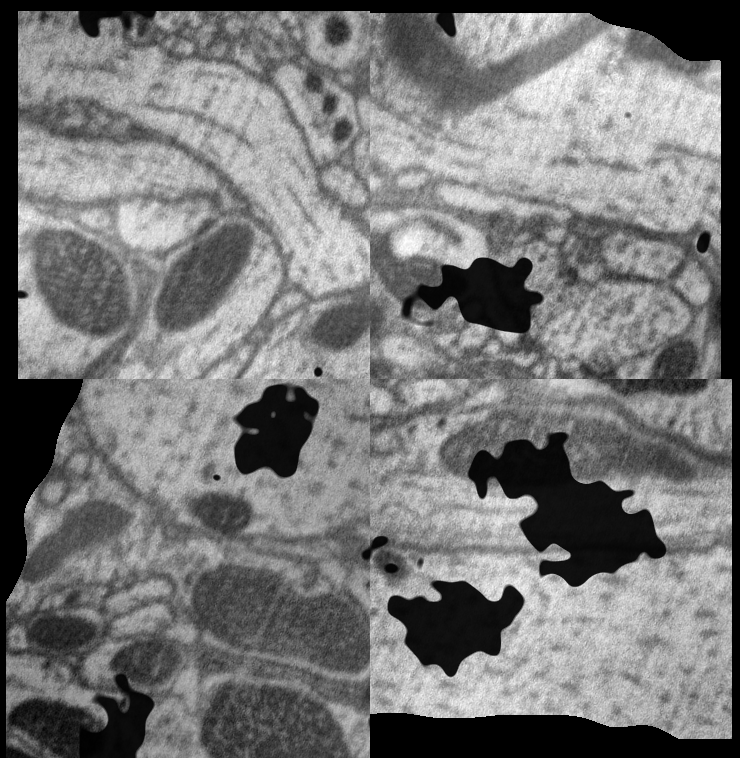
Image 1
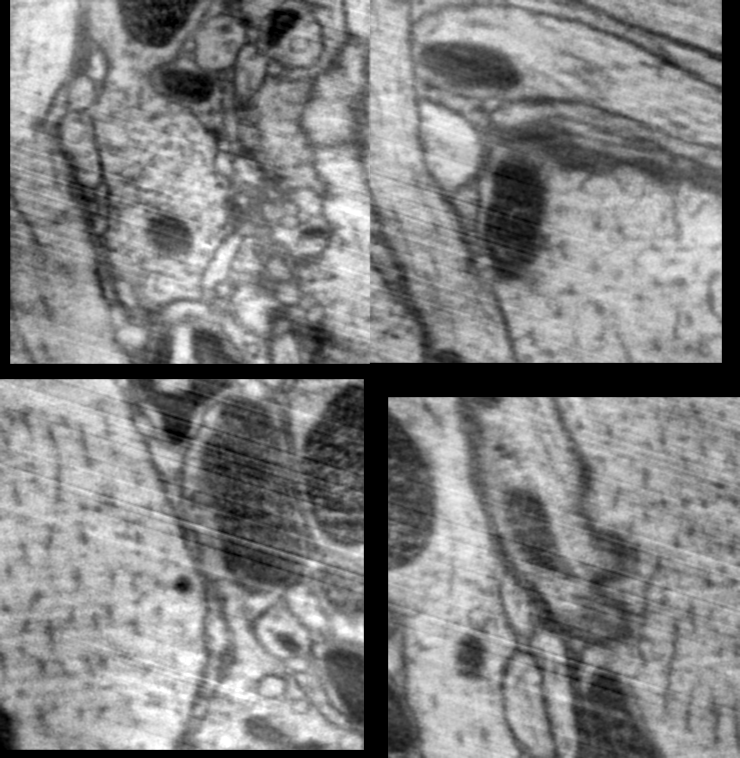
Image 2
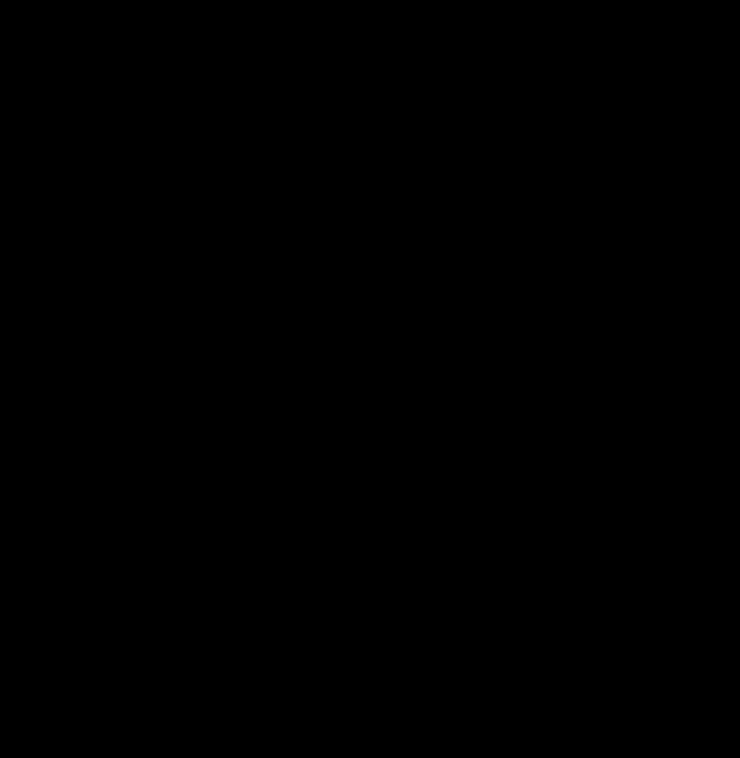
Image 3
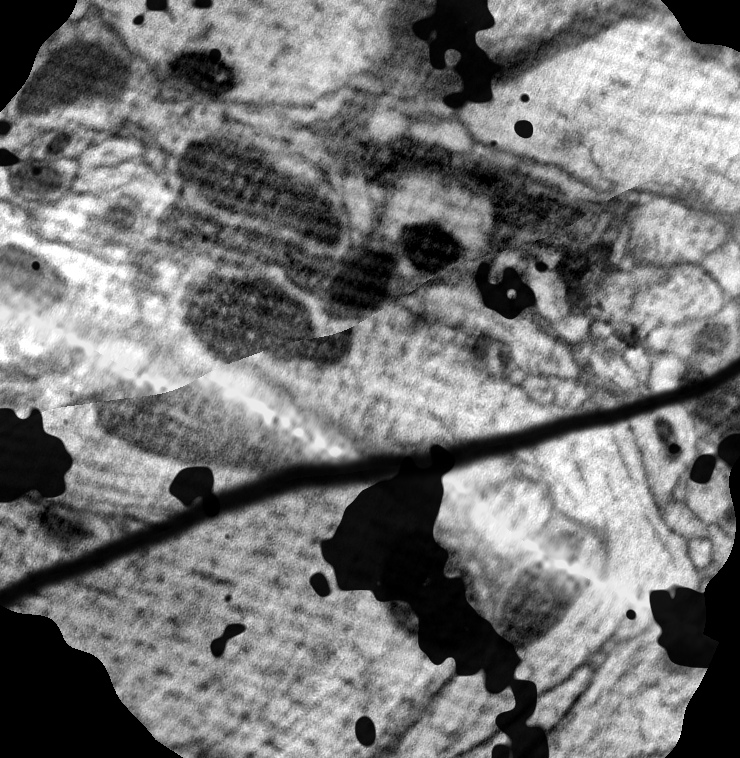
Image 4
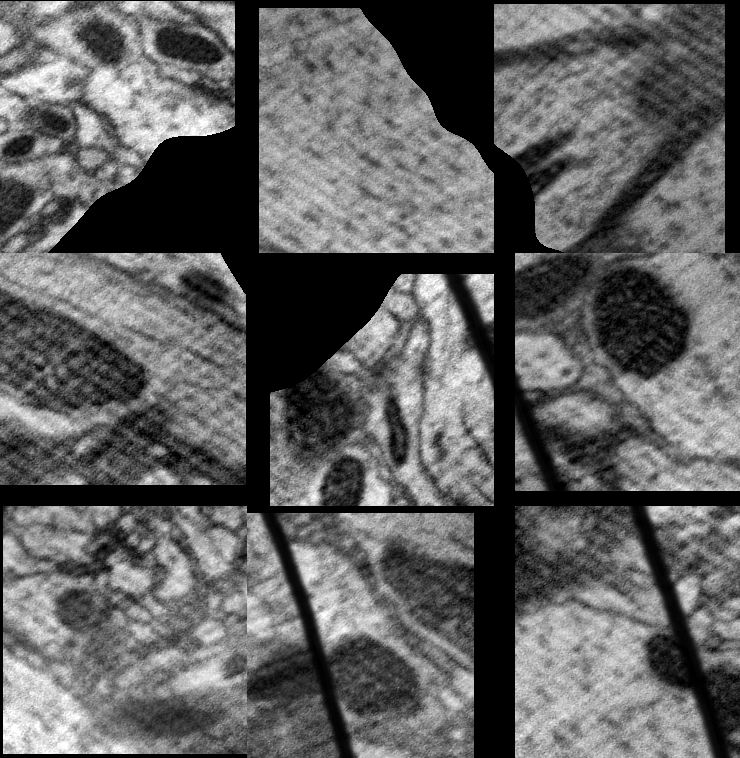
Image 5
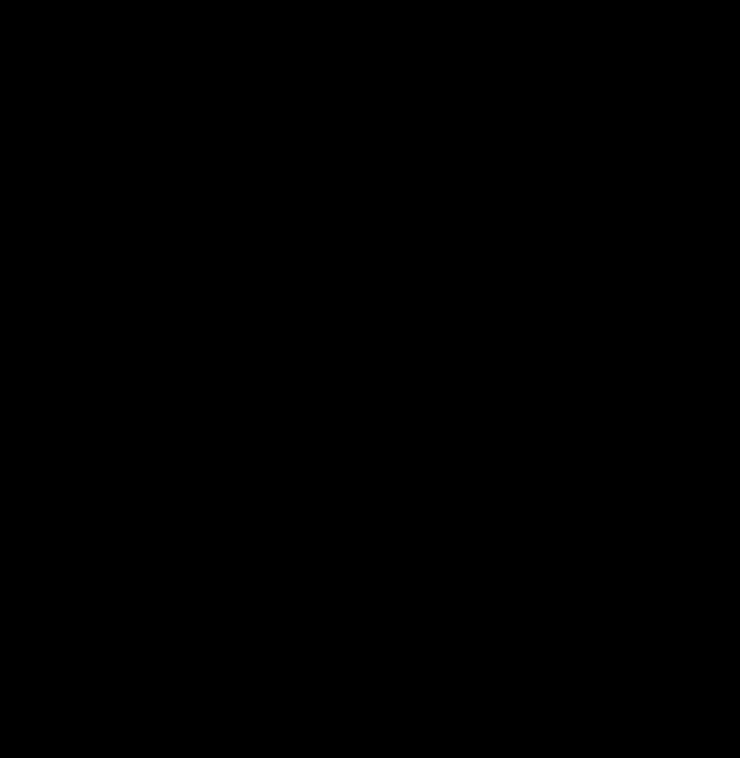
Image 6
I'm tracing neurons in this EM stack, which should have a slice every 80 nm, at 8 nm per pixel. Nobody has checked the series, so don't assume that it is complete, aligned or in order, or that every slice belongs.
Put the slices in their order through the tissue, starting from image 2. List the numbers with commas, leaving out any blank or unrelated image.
2, 1, 4, 5

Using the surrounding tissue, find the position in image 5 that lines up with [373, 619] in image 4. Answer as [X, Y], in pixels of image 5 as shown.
[715, 325]

